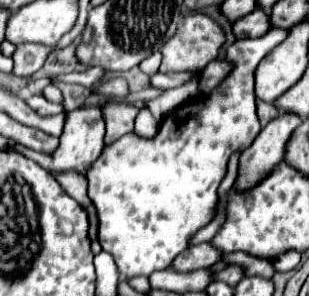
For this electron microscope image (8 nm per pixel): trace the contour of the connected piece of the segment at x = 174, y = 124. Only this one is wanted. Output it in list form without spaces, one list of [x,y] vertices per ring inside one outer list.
[[[270,28],[266,32],[266,36],[260,36],[260,38],[254,38],[254,40],[236,40],[232,46],[228,46],[226,50],[226,62],[234,64],[234,68],[230,70],[230,74],[210,92],[210,94],[200,94],[194,102],[188,102],[180,108],[176,108],[174,112],[170,112],[158,126],[158,132],[152,136],[152,138],[142,138],[138,136],[136,132],[128,132],[128,136],[120,136],[120,140],[116,140],[116,144],[108,144],[104,146],[102,154],[100,154],[100,160],[96,160],[96,164],[92,164],[92,168],[88,168],[88,196],[90,200],[94,202],[96,206],[96,212],[98,212],[98,242],[102,246],[102,250],[106,252],[112,252],[114,260],[116,260],[116,266],[120,268],[120,274],[130,280],[132,276],[150,276],[154,270],[164,270],[172,264],[174,256],[178,256],[182,250],[186,250],[188,246],[188,238],[200,230],[202,226],[206,226],[210,220],[212,220],[212,210],[216,206],[216,200],[218,200],[218,186],[222,182],[222,178],[226,176],[226,164],[228,164],[228,158],[234,150],[244,150],[252,144],[252,140],[256,138],[256,134],[260,132],[260,122],[258,122],[258,116],[256,116],[256,96],[254,96],[254,70],[258,66],[258,62],[276,46],[280,44],[282,40],[286,38],[286,30],[282,28]]]

